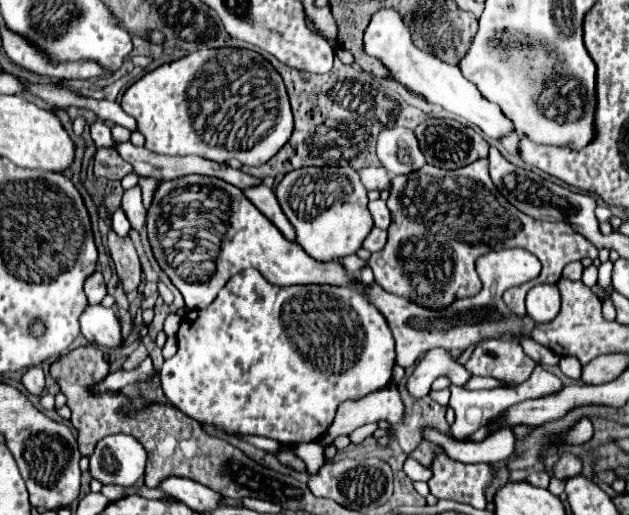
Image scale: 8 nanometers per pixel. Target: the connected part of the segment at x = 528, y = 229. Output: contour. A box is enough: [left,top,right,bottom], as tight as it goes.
[368,160,598,314]

